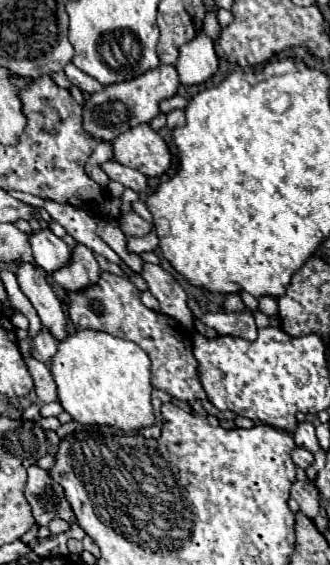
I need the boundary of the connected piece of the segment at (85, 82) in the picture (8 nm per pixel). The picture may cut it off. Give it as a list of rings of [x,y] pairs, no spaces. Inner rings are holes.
[[[72,63],[66,65],[64,73],[66,73],[66,77],[68,77],[80,91],[84,91],[84,93],[98,93],[98,91],[104,89],[102,83],[98,83],[98,81],[96,81],[94,77],[90,77],[90,75],[78,71],[78,67],[74,67]]]

